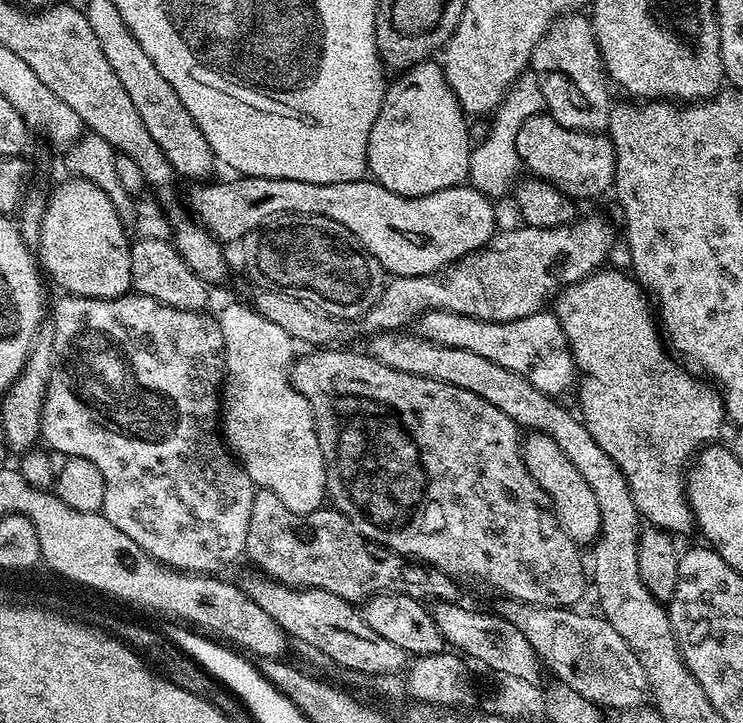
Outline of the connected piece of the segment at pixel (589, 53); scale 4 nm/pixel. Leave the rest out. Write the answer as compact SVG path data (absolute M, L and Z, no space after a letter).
M569 14L546 30L546 34L534 46L530 71L540 84L547 115L572 132L600 134L607 129L612 113L608 100L610 81L600 58L598 42L592 29L592 21L584 14Z

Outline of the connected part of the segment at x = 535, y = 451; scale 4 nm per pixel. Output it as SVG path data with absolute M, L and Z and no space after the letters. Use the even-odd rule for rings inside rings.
M533 431L525 435L522 440L524 461L526 468L530 470L530 476L550 498L550 502L556 511L556 517L564 527L564 533L571 538L577 546L595 545L600 536L602 526L602 514L598 514L598 501L594 499L594 493L590 491L590 485L583 480L582 474L570 463L570 458L562 454L558 442L554 442L552 436L544 436L541 432Z

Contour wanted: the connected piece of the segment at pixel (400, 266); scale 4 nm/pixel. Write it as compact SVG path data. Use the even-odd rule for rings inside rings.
M257 176L232 179L236 180L220 180L217 184L208 184L212 182L196 182L189 187L192 188L188 192L188 204L192 207L190 209L191 215L199 223L203 224L205 230L212 233L217 240L221 242L227 242L227 240L243 241L246 234L250 234L255 228L261 228L263 224L269 223L273 218L283 216L325 216L342 226L346 226L346 230L350 230L350 234L354 234L354 238L358 238L360 245L384 268L385 273L392 276L425 276L431 272L439 272L447 264L453 264L454 261L461 260L466 254L477 252L479 248L485 248L491 242L498 228L498 225L496 225L496 212L492 209L493 201L489 197L483 196L479 190L469 186L467 183L459 184L446 190L438 190L434 194L426 194L425 196L399 196L390 190L386 190L386 186L377 184L371 178L355 180L354 182L326 182L325 184L322 182L298 182L294 178L258 178Z

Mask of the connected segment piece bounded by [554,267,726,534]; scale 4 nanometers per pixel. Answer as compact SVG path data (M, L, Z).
M607 268L593 272L592 275L574 282L568 288L560 289L554 297L554 305L556 304L554 315L558 318L558 322L566 334L568 349L572 352L572 359L576 361L578 388L580 384L580 408L578 407L578 415L584 421L584 425L590 430L594 442L598 442L598 446L602 446L602 450L606 450L606 454L610 454L610 458L614 458L614 462L622 470L622 474L630 486L630 494L634 498L634 506L638 506L641 517L651 527L662 528L665 532L679 534L679 532L693 531L694 517L692 508L688 505L686 469L701 448L719 441L716 439L720 436L720 427L726 424L724 402L719 391L707 379L697 378L683 363L677 362L666 351L666 344L662 339L662 332L658 327L658 320L654 315L653 305L650 303L644 289L640 287L640 283L629 275L627 271L625 271L626 273L615 272L614 269Z

